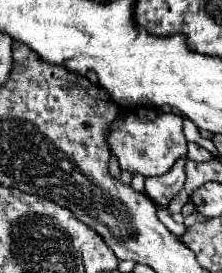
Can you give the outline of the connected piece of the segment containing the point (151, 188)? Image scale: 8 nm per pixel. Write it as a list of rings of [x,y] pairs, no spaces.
[[[183,156],[173,164],[173,168],[167,174],[161,174],[157,178],[147,178],[145,180],[145,192],[155,204],[167,206],[167,202],[177,196],[183,186],[185,186],[185,162],[187,158]]]

